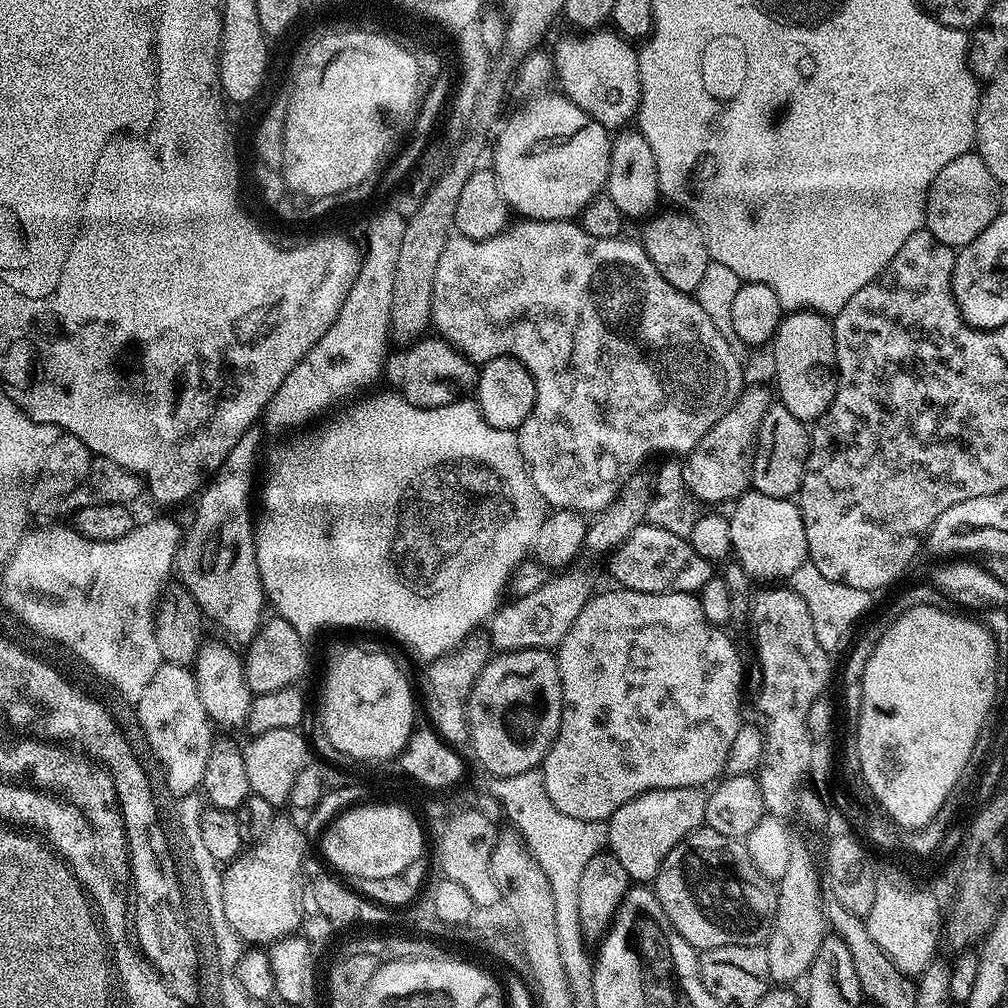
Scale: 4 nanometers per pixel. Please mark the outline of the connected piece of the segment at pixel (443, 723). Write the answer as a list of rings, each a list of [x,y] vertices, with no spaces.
[[[473,630],[457,648],[451,648],[437,660],[431,661],[428,668],[428,716],[436,733],[453,746],[467,745],[468,739],[468,699],[470,690],[494,655],[492,637],[487,631]]]

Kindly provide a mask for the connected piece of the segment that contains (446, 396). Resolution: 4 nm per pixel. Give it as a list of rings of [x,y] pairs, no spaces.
[[[421,338],[407,349],[408,361],[404,364],[402,395],[419,408],[450,406],[475,393],[478,379],[477,365],[467,360],[452,344],[439,338]]]

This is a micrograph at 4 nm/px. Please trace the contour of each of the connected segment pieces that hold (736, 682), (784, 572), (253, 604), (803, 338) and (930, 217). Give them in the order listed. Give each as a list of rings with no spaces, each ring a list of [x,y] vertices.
[[[620,586],[617,592],[597,591],[588,599],[586,606],[582,606],[582,614],[574,618],[574,626],[566,630],[562,642],[554,652],[562,682],[564,709],[560,719],[560,735],[556,737],[548,753],[544,755],[542,771],[546,794],[550,802],[554,802],[558,810],[562,810],[562,814],[570,814],[570,818],[579,820],[607,822],[614,814],[614,810],[618,810],[618,806],[626,806],[626,802],[650,790],[700,788],[705,786],[704,784],[711,785],[721,775],[719,772],[723,773],[727,769],[730,748],[734,746],[734,738],[738,738],[738,730],[742,723],[740,687],[744,684],[744,664],[740,661],[740,652],[736,649],[735,642],[726,633],[724,628],[714,626],[708,621],[706,614],[702,614],[702,602],[699,595],[690,592],[646,594]]]
[[[749,490],[735,501],[734,507],[736,509],[730,512],[730,538],[735,559],[753,581],[787,581],[808,560],[806,530],[799,503]]]
[[[253,428],[238,440],[211,482],[201,491],[194,520],[185,531],[180,551],[196,564],[177,574],[187,586],[201,611],[218,622],[234,640],[247,644],[263,621],[264,587],[255,552],[254,520],[250,514],[250,494],[254,486],[256,458],[260,450],[259,429]]]
[[[789,312],[781,319],[776,335],[770,341],[772,364],[776,367],[776,388],[780,391],[779,403],[794,414],[794,418],[805,422],[815,422],[825,416],[836,396],[836,347],[832,333],[832,320],[820,312]]]
[[[975,151],[954,158],[954,162],[942,166],[934,178],[928,191],[924,207],[924,223],[926,231],[934,234],[938,242],[950,246],[954,250],[965,248],[994,218],[1000,215],[1001,184],[996,181],[994,174],[986,166],[986,162]]]

